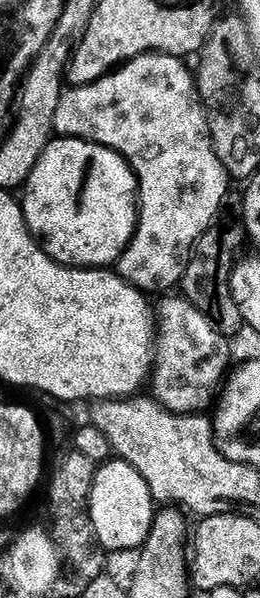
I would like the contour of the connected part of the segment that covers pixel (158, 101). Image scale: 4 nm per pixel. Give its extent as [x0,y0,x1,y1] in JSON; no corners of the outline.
[53,51,231,293]

